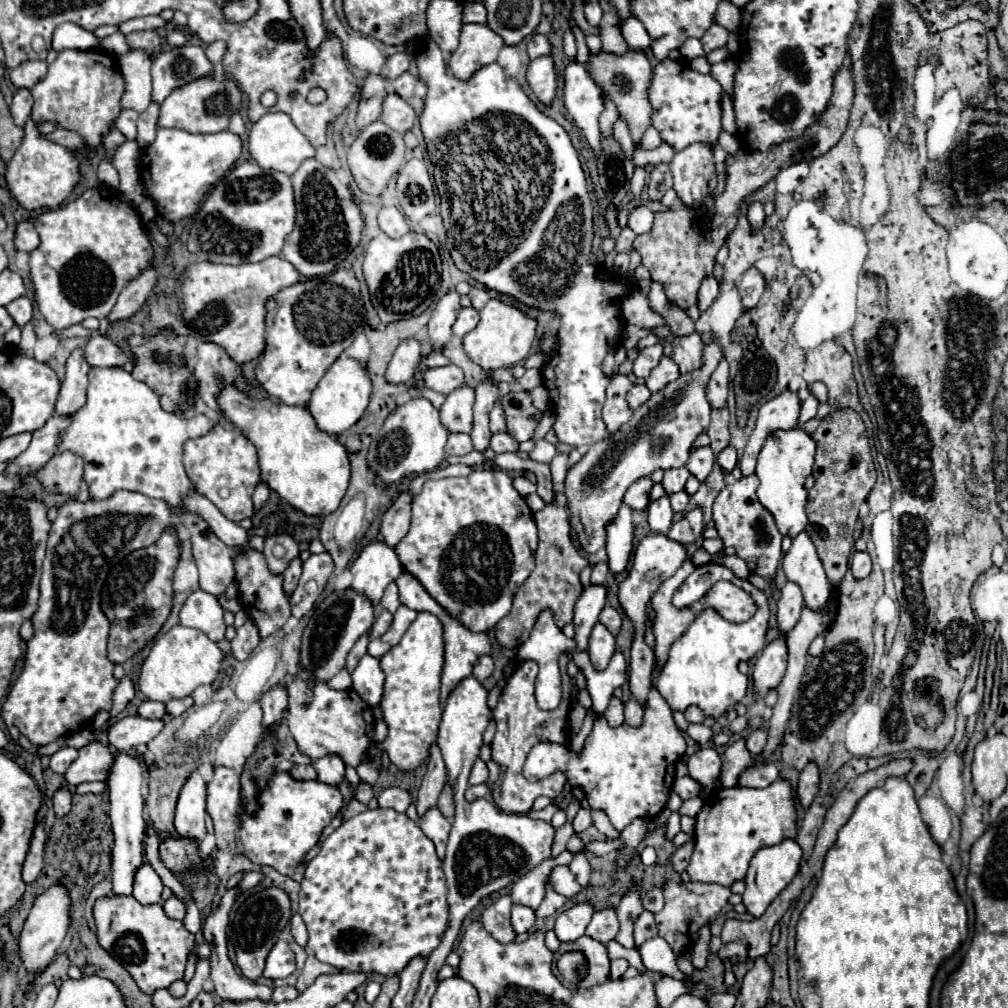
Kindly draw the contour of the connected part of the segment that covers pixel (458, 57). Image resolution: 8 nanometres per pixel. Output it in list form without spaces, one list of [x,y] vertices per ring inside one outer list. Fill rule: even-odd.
[[[464,24],[460,34],[460,46],[450,58],[450,72],[466,80],[478,68],[496,62],[498,50],[504,46],[500,34],[490,30],[488,24]]]

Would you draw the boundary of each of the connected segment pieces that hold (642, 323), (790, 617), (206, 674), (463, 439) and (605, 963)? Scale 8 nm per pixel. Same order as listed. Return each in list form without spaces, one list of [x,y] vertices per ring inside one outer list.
[[[632,290],[628,298],[622,302],[622,320],[626,324],[636,324],[638,328],[644,328],[644,330],[652,330],[654,326],[664,324],[664,320],[648,308],[646,294],[638,290]]]
[[[786,582],[786,586],[782,588],[782,598],[778,602],[778,628],[782,632],[788,632],[796,624],[802,606],[804,606],[804,596],[800,586],[794,582]]]
[[[178,624],[164,636],[156,638],[150,656],[142,664],[138,686],[148,700],[168,702],[172,698],[184,698],[190,696],[198,686],[212,684],[216,680],[222,658],[224,654],[218,644],[212,642],[202,630]]]
[[[462,432],[448,434],[448,442],[446,442],[446,454],[448,456],[464,456],[472,450],[474,450],[474,446],[472,446],[470,434],[462,434]]]
[[[580,936],[574,942],[564,942],[558,952],[564,952],[564,954],[566,952],[582,952],[586,956],[588,972],[580,982],[576,982],[578,988],[590,988],[590,986],[596,986],[596,984],[608,980],[610,960],[608,960],[608,954],[606,954],[606,948],[602,942],[598,942],[590,936]]]

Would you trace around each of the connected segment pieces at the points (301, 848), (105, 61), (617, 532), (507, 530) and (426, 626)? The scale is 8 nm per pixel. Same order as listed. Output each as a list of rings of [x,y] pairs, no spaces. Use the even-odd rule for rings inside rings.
[[[276,772],[268,780],[268,786],[256,796],[256,804],[258,808],[254,812],[242,812],[240,816],[238,836],[244,846],[244,856],[258,866],[270,866],[280,874],[292,876],[302,856],[318,842],[320,832],[330,824],[332,816],[342,808],[342,794],[338,792],[336,786],[328,786],[318,780],[294,780],[288,772]]]
[[[104,48],[62,50],[48,66],[46,78],[30,88],[34,96],[32,120],[54,122],[60,128],[80,134],[82,146],[72,150],[72,154],[76,158],[90,158],[102,146],[106,132],[122,112],[120,98],[124,96],[124,86],[126,82],[116,64],[116,58]]]
[[[622,504],[616,520],[612,520],[612,524],[608,524],[608,542],[606,542],[606,552],[608,552],[608,566],[610,572],[616,576],[620,572],[626,570],[628,560],[630,560],[630,552],[632,552],[632,532],[634,532],[634,524],[632,524],[632,510]]]
[[[474,470],[468,476],[426,480],[422,492],[412,502],[412,522],[408,534],[394,546],[404,572],[420,580],[426,592],[474,632],[488,632],[510,608],[516,590],[534,570],[534,550],[538,530],[532,510],[512,486],[512,476],[504,470]]]
[[[418,612],[418,618],[410,624],[402,640],[392,646],[380,660],[386,674],[384,696],[380,702],[382,718],[388,726],[382,750],[388,754],[390,762],[402,772],[414,772],[426,758],[428,748],[436,742],[436,732],[442,716],[440,706],[440,672],[444,664],[442,646],[442,624],[430,612]]]

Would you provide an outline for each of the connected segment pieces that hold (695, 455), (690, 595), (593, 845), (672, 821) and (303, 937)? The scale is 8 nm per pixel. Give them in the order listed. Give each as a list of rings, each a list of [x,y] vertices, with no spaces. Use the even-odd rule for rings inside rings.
[[[702,446],[702,448],[696,448],[690,454],[690,460],[688,460],[686,468],[690,470],[692,476],[696,476],[702,482],[710,474],[712,464],[714,464],[714,452],[710,450],[710,446]]]
[[[710,562],[708,566],[700,566],[700,568],[696,568],[696,570],[684,580],[684,584],[674,592],[672,604],[674,604],[676,608],[684,608],[684,606],[692,604],[694,600],[698,600],[702,594],[706,594],[706,590],[708,590],[714,582],[718,582],[718,580],[722,580],[722,578],[734,582],[734,576],[736,576],[736,574],[734,574],[730,568],[726,568],[726,566],[722,566],[722,564],[716,564],[716,562]]]
[[[620,838],[615,840],[610,840],[605,842],[594,841],[585,845],[584,849],[581,851],[583,853],[592,852],[598,857],[603,857],[612,850],[621,849],[624,847],[624,843]]]
[[[672,812],[672,816],[670,816],[668,822],[666,822],[666,832],[664,832],[664,836],[666,836],[668,840],[672,840],[678,832],[680,832],[680,814],[678,814],[678,812]]]
[[[294,914],[294,916],[292,916],[292,920],[290,920],[290,928],[292,928],[292,936],[294,936],[294,940],[296,940],[300,946],[306,946],[308,934],[306,934],[306,926],[304,926],[300,914]]]

